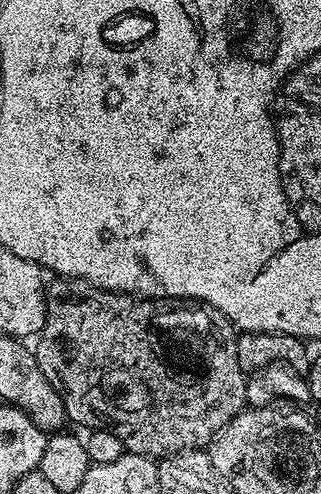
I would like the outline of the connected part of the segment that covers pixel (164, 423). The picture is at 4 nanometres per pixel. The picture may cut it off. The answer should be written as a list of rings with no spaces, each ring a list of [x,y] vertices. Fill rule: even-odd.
[[[54,278],[45,285],[46,290],[46,321],[41,332],[38,333],[32,344],[32,351],[36,362],[40,362],[40,370],[44,370],[44,378],[52,382],[56,394],[64,402],[67,421],[75,420],[83,424],[83,429],[107,428],[126,447],[127,452],[135,452],[141,456],[161,458],[180,454],[184,450],[193,448],[205,449],[210,440],[236,414],[240,414],[247,407],[246,384],[247,373],[242,371],[240,358],[236,358],[236,346],[239,333],[236,331],[230,319],[220,310],[216,310],[210,304],[203,304],[201,300],[176,300],[173,298],[135,298],[129,292],[108,292],[104,288],[97,288],[95,284],[88,284],[84,280],[72,280],[69,278]]]

